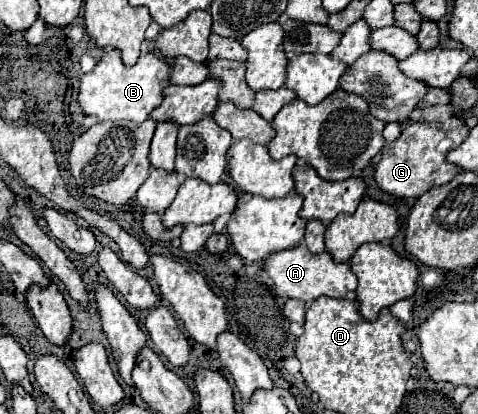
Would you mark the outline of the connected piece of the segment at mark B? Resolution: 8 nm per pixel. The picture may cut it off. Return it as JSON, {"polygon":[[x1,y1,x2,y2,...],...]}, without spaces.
{"polygon":[[108,51,90,73,82,75,78,103,84,115,94,115,98,117,98,121,126,119,142,123,148,117,148,111,156,107,156,101,160,101,160,91,168,83,168,75,168,63,156,53,146,53,134,67,128,67,122,63,118,51]]}

